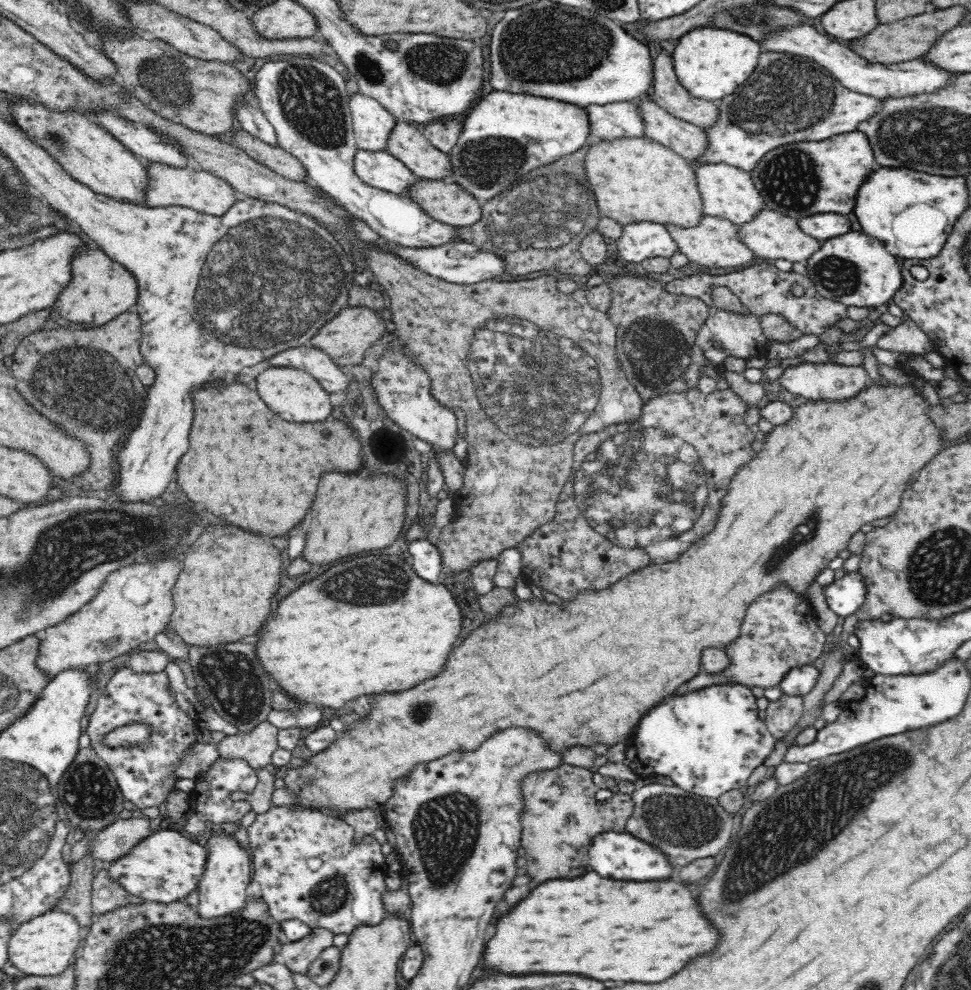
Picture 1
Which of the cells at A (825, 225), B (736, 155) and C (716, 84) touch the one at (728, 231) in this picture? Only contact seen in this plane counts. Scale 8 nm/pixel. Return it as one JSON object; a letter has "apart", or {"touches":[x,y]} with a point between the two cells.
{"A":"apart","B":"apart","C":"apart"}

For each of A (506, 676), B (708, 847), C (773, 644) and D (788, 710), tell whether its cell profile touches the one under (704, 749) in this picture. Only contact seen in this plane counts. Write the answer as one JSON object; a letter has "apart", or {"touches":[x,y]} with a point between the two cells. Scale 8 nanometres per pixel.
{"A":{"touches":[648,711]},"B":{"touches":[693,792]},"C":{"touches":[744,685]},"D":{"touches":[769,730]}}

